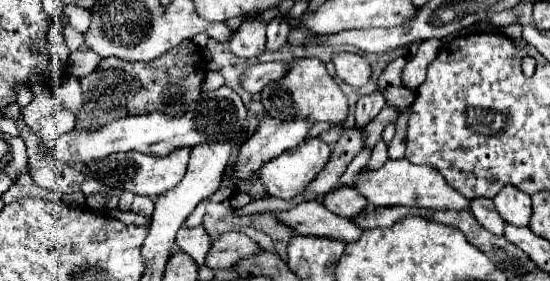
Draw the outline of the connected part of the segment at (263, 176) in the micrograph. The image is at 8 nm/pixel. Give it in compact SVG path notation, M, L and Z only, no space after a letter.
M314 137L314 139L304 141L300 145L300 149L286 151L280 157L268 161L260 169L260 181L264 183L268 195L280 197L280 199L292 199L292 197L296 197L302 189L306 189L316 179L316 175L324 169L324 165L328 163L328 159L330 159L330 147L322 139Z

